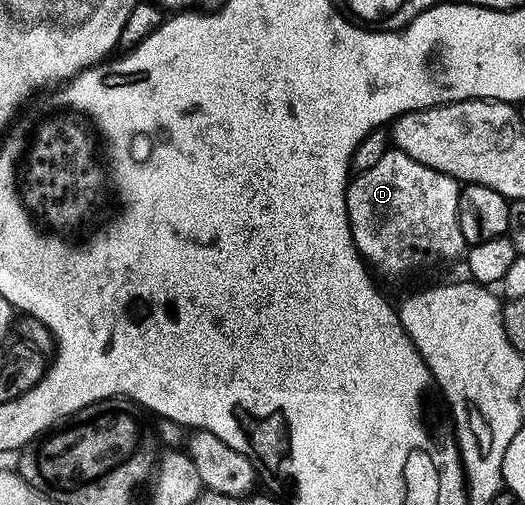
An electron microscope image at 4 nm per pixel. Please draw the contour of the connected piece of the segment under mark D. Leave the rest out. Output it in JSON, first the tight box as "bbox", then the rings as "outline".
{"bbox":[346,149,465,275],"outline":[[[389,149],[376,165],[348,184],[346,213],[354,245],[373,272],[404,275],[427,263],[448,263],[465,254],[458,221],[461,184],[438,169],[430,169],[406,153]]]}

